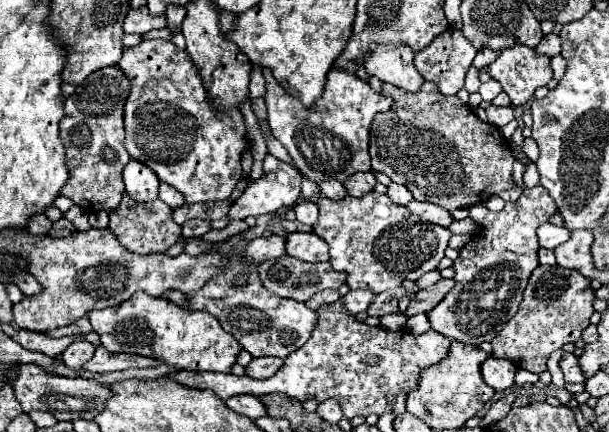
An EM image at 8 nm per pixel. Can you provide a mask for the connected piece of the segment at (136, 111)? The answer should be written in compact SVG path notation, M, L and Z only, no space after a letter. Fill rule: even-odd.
M142 41L132 49L124 49L124 55L118 65L132 85L124 107L126 149L130 157L148 165L160 177L160 181L176 187L184 195L186 203L228 199L236 183L242 179L240 159L242 153L248 149L248 127L242 111L238 107L218 111L202 85L202 77L198 77L198 67L194 67L190 55L184 49L178 49L172 41Z

